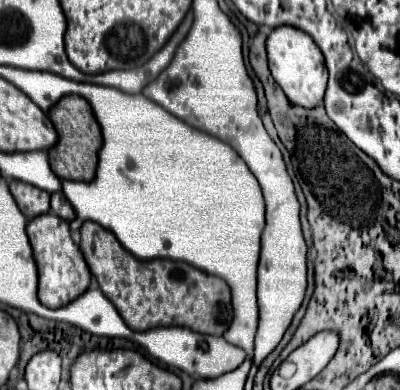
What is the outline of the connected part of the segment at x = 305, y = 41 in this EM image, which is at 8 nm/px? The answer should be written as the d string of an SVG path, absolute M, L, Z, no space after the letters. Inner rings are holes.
M290 26L274 28L268 36L266 50L268 50L270 72L292 104L314 108L324 100L324 92L328 84L328 68L324 64L324 56L320 48L314 44L314 40L306 32L298 28L290 28Z

